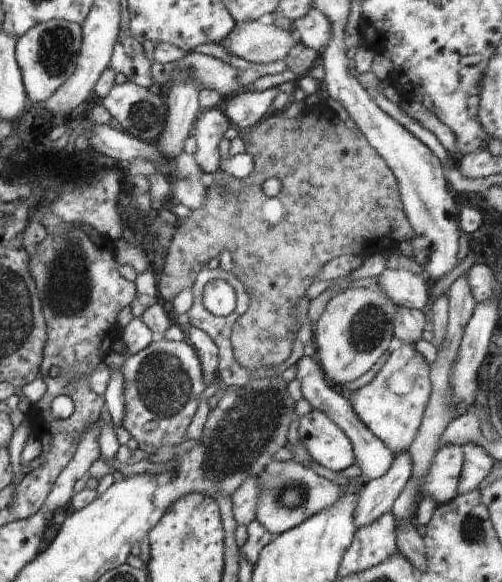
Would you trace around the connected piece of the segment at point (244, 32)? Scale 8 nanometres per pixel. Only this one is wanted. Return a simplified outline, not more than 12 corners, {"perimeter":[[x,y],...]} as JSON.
{"perimeter":[[236,23],[218,44],[236,58],[284,60],[300,39],[290,31]]}

